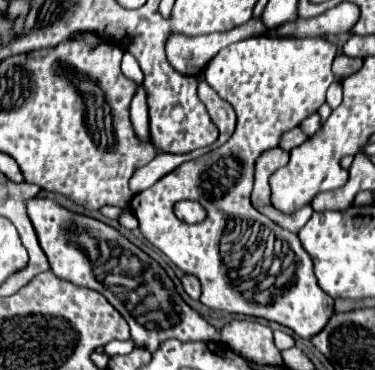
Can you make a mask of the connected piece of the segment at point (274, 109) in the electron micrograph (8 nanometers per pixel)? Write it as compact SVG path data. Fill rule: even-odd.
M259 34L223 48L207 64L205 80L223 100L227 100L235 108L237 122L229 142L193 162L181 164L145 192L135 194L129 204L131 212L139 220L139 230L143 230L141 234L153 246L157 246L177 268L199 278L201 302L205 306L231 314L245 314L279 322L291 328L299 338L311 338L321 332L321 328L325 328L325 324L333 316L333 300L319 288L313 274L313 262L303 250L299 238L275 226L252 206L250 196L253 166L263 150L275 148L279 144L281 132L299 126L301 120L305 120L307 116L317 112L321 104L325 104L325 92L335 80L331 72L335 56L337 46L321 36L295 38ZM211 192L227 193L215 199ZM179 200L197 200L207 210L207 218L201 224L181 222L173 214L173 204ZM229 220L252 220L265 224L265 228L273 228L273 234L281 236L281 240L285 240L285 244L289 244L289 250L297 256L297 280L281 280L281 270L289 272L289 268L285 266L289 266L287 262L289 258L293 258L287 250L287 258L283 258L279 270L267 270L255 278L249 276L233 288L233 280L229 280L229 274L225 272L225 262L219 251L221 232L225 230L225 224L229 224Z

